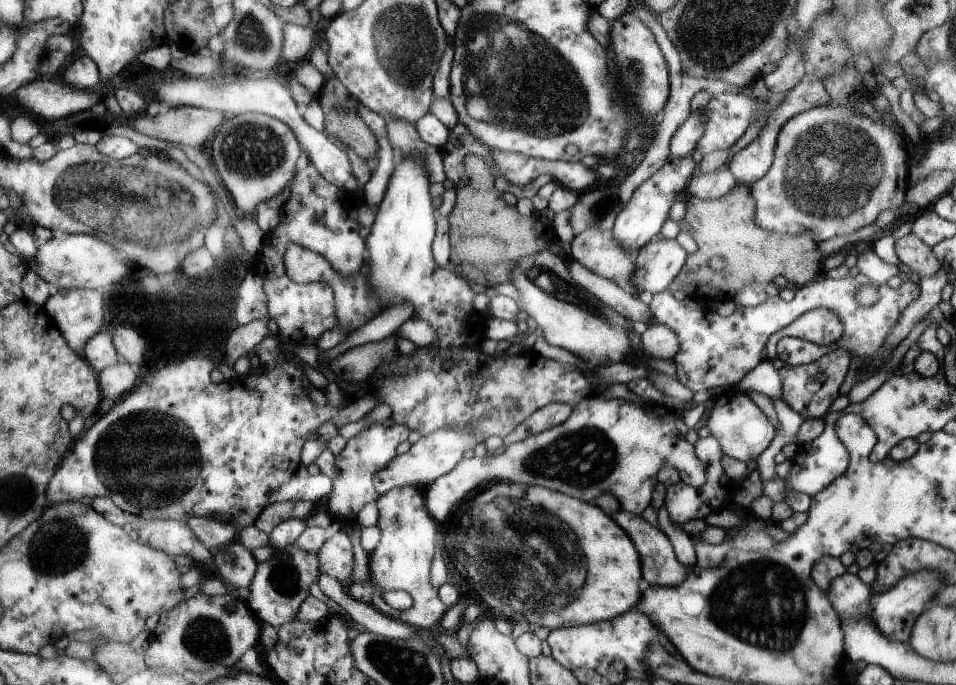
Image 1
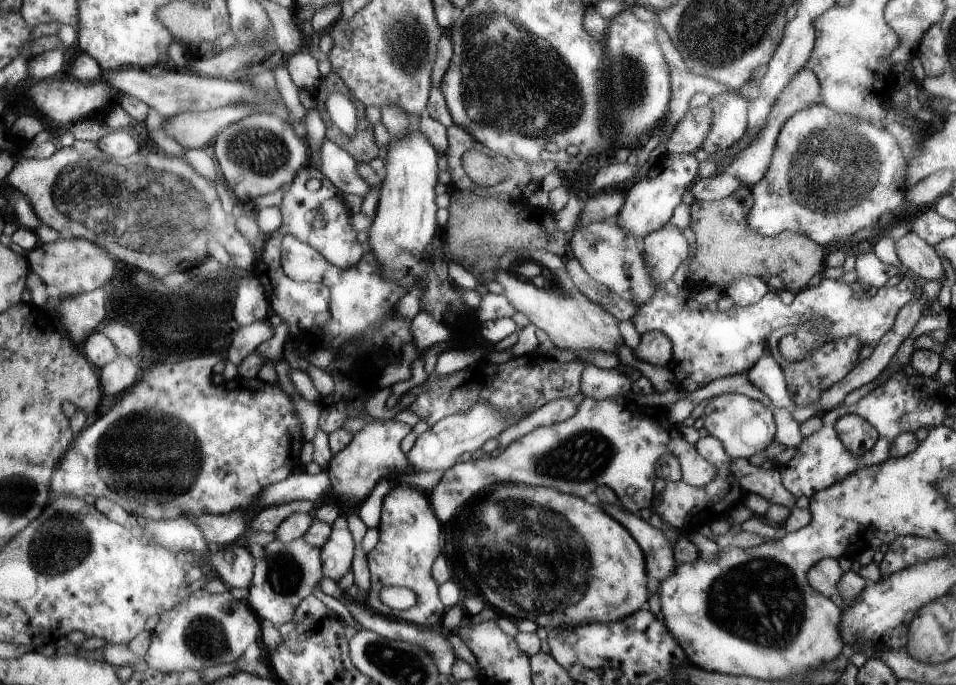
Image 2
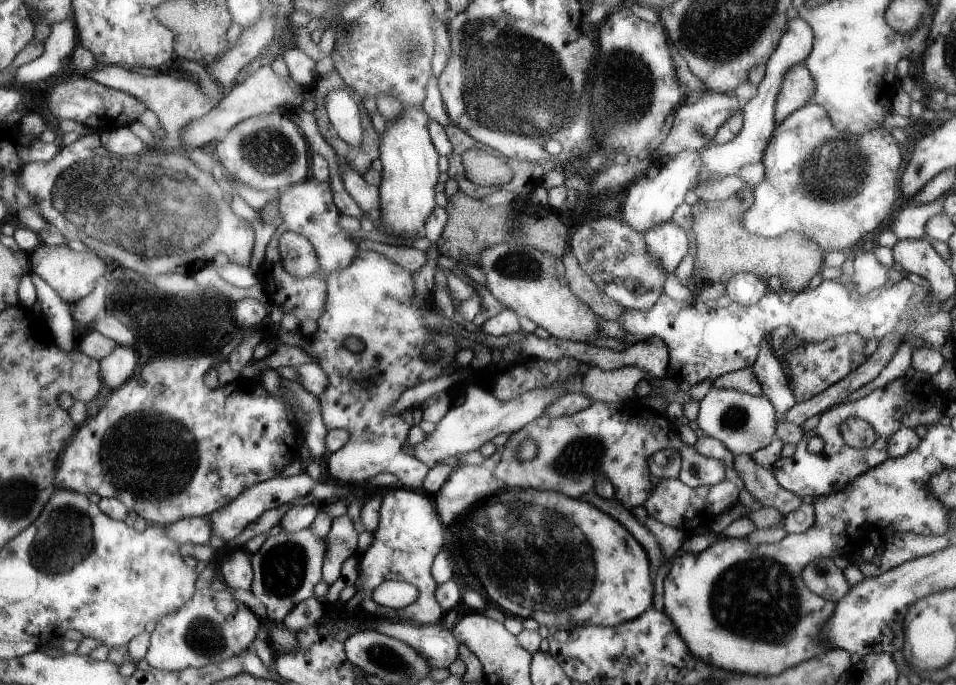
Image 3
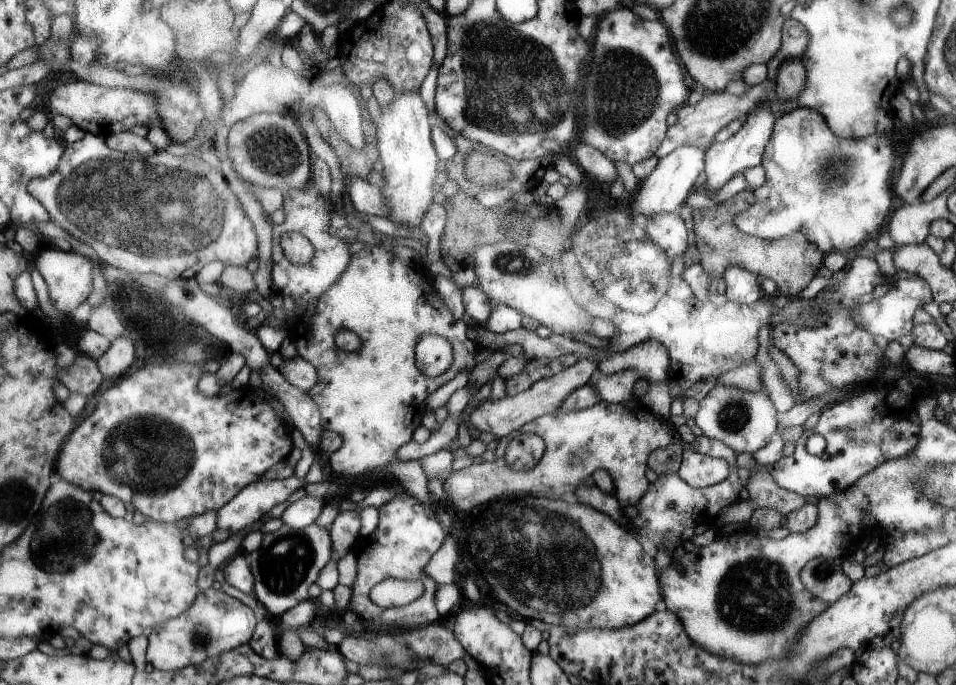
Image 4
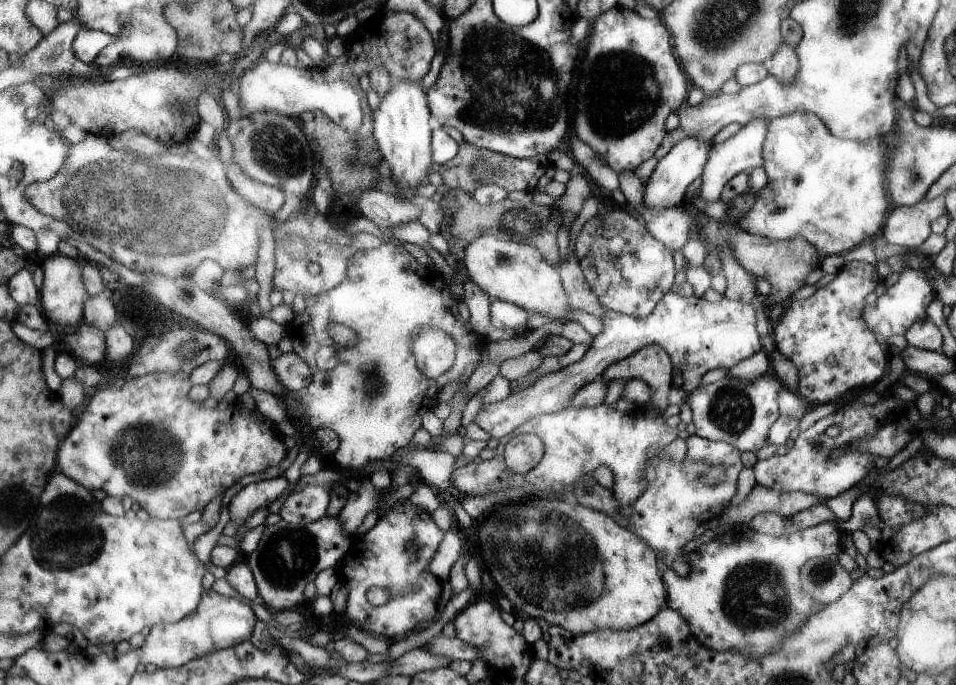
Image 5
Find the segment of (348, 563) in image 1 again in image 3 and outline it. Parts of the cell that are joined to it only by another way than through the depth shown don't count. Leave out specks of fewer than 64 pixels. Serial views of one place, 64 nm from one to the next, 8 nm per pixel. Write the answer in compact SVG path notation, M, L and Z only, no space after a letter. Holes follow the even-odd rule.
M341 516L335 518L333 528L329 532L329 552L327 552L327 562L325 562L325 574L329 578L341 578L339 570L343 568L345 560L353 554L359 554L359 542L363 536L357 532L357 526L351 516Z

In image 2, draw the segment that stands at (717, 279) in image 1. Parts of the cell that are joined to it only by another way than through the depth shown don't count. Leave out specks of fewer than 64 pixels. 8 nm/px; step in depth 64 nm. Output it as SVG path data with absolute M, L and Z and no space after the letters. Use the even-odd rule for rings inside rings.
M743 184L731 196L727 196L719 202L697 200L691 204L691 230L697 236L697 248L693 252L693 260L691 260L691 268L689 268L689 280L685 282L687 290L695 292L695 290L701 290L707 286L721 286L727 292L729 286L733 282L737 282L739 278L761 278L767 282L771 276L779 276L783 280L783 290L797 294L799 290L803 290L807 286L809 278L823 272L823 262L825 262L827 250L821 244L813 242L811 238L807 238L803 234L795 234L791 230L785 230L773 238L765 238L765 236L753 232L749 228L749 220L747 220L753 204L755 204L753 192Z

